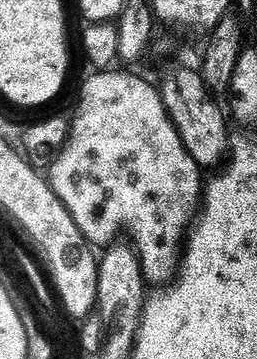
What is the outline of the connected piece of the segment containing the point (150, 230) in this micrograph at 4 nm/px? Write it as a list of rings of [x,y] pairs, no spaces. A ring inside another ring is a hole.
[[[116,71],[92,72],[92,77],[84,83],[83,94],[79,97],[79,106],[75,109],[75,118],[72,116],[69,121],[69,136],[67,142],[63,145],[63,148],[59,151],[54,160],[50,162],[49,170],[51,169],[51,175],[49,174],[49,182],[52,191],[56,193],[61,203],[68,209],[69,215],[73,217],[73,221],[77,227],[80,228],[87,243],[90,243],[92,246],[110,246],[112,242],[119,237],[117,236],[118,233],[124,229],[124,231],[131,236],[127,237],[139,256],[144,278],[146,278],[150,284],[152,281],[155,287],[163,287],[176,276],[177,270],[181,264],[181,258],[185,252],[185,242],[189,236],[189,230],[192,228],[193,222],[196,220],[197,214],[201,208],[203,194],[205,192],[205,177],[202,177],[204,174],[201,172],[201,166],[195,162],[193,155],[189,155],[189,151],[185,147],[185,143],[181,139],[177,127],[173,124],[171,116],[167,113],[167,108],[163,106],[163,96],[160,95],[158,88],[156,88],[154,84],[150,85],[143,77],[134,77],[131,71],[125,71],[129,73],[115,72]]]

